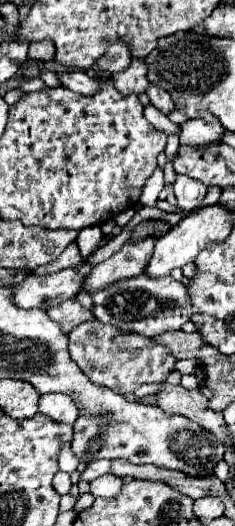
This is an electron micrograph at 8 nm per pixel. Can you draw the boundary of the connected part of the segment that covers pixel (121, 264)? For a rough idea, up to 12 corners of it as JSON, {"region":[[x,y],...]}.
{"region":[[154,237],[124,245],[84,277],[80,293],[92,295],[140,275]]}

